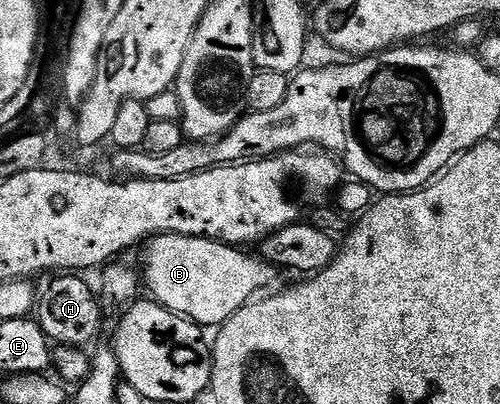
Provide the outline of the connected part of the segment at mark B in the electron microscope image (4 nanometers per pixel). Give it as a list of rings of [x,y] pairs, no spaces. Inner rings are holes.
[[[163,233],[160,237],[152,238],[148,242],[149,254],[145,257],[145,273],[143,269],[143,281],[147,286],[148,296],[164,309],[170,309],[185,317],[188,321],[195,322],[202,327],[220,327],[224,325],[235,311],[250,304],[273,281],[274,266],[264,259],[256,256],[248,257],[248,252],[240,248],[224,245],[221,241],[212,241],[206,237],[184,237],[174,233]]]

